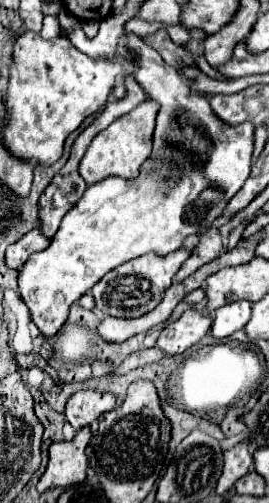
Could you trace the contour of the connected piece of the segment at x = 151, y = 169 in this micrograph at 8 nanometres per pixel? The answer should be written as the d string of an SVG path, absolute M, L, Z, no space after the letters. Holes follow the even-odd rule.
M123 35L123 45L129 51L139 51L135 79L143 91L147 91L149 99L159 103L151 159L143 163L137 179L107 177L101 183L87 187L83 197L63 217L49 247L31 255L19 269L17 283L21 299L29 307L31 321L47 339L57 335L67 321L69 307L107 271L113 271L139 255L147 255L149 251L163 257L179 249L187 235L205 231L223 213L229 199L249 177L253 125L241 123L229 127L223 123L213 115L209 101L195 93L179 71L167 65L161 55L147 47L137 35ZM175 123L177 135L173 129ZM167 129L171 145L169 155L163 157Z

